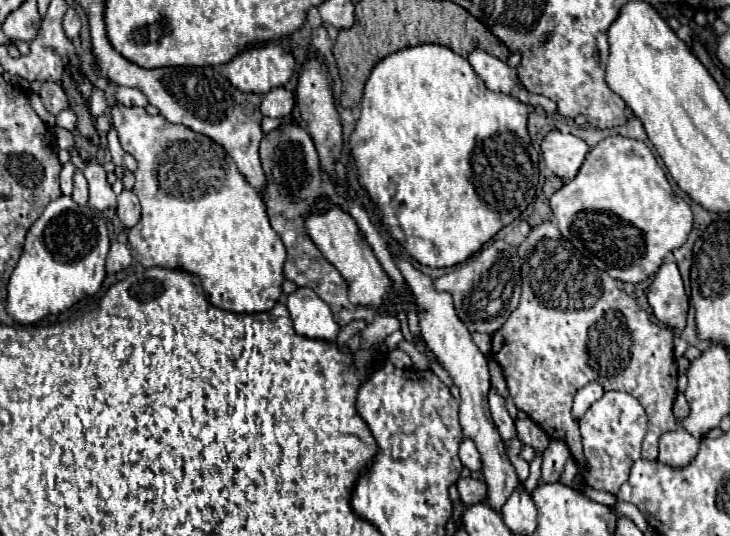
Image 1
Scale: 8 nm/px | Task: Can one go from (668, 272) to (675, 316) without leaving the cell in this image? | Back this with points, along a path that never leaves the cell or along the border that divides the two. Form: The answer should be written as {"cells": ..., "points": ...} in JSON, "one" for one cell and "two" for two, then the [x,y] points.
{"cells":"one","points":[[672,291]]}

